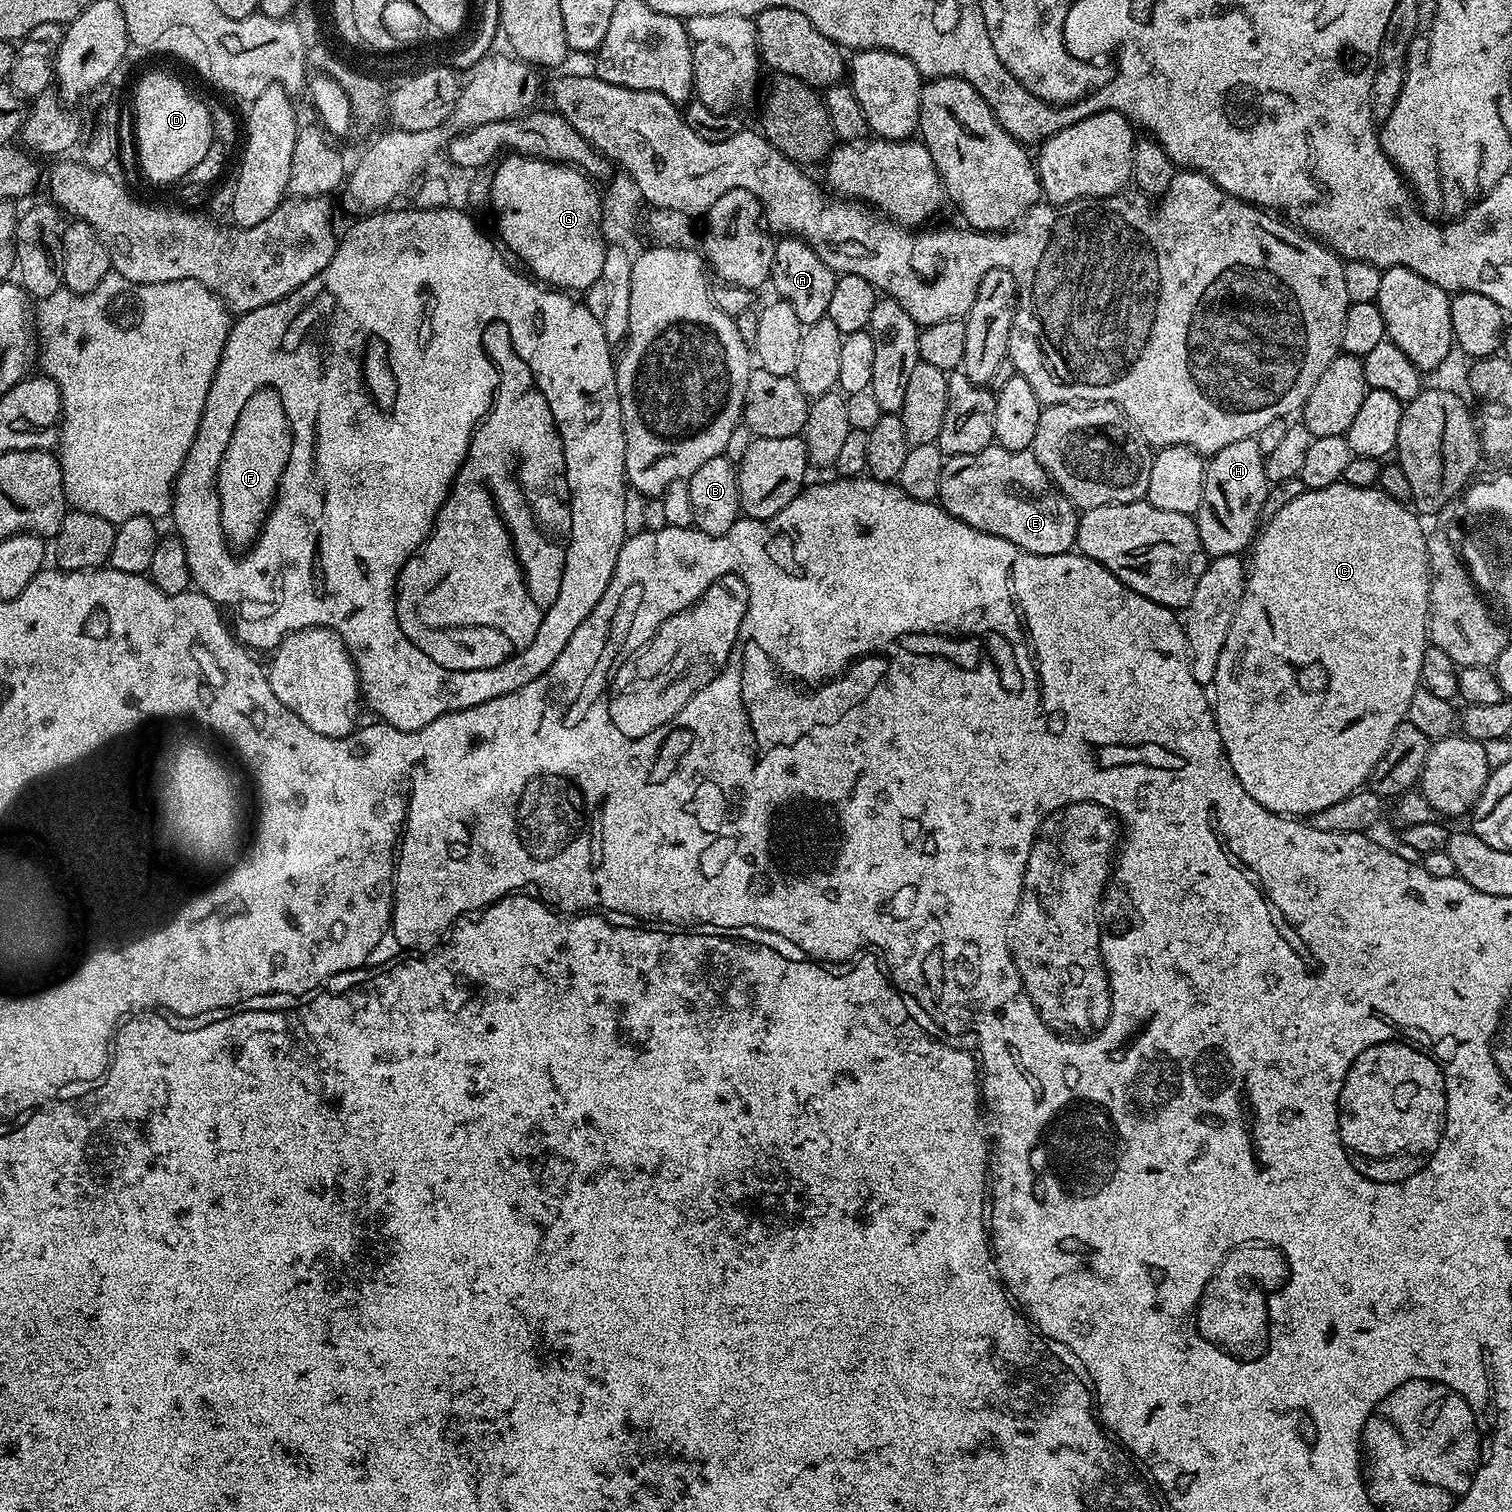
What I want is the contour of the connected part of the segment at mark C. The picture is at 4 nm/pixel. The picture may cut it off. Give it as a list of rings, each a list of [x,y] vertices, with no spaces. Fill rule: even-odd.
[[[1341,482],[1331,484],[1325,488],[1309,488],[1302,494],[1298,494],[1298,498],[1294,498],[1294,502],[1286,502],[1286,506],[1282,506],[1282,510],[1278,510],[1278,514],[1274,514],[1274,518],[1270,518],[1259,529],[1254,540],[1254,547],[1251,549],[1251,552],[1253,551],[1252,564],[1250,560],[1250,571],[1247,573],[1244,582],[1244,593],[1238,602],[1234,622],[1230,622],[1230,630],[1226,634],[1222,654],[1218,654],[1218,670],[1214,670],[1211,687],[1216,688],[1216,696],[1214,692],[1214,711],[1224,753],[1228,755],[1230,766],[1234,770],[1238,782],[1242,782],[1246,794],[1250,794],[1250,798],[1254,798],[1254,802],[1258,802],[1266,810],[1287,814],[1293,818],[1308,818],[1311,817],[1313,812],[1326,810],[1326,806],[1332,806],[1334,802],[1339,802],[1340,799],[1346,798],[1350,793],[1361,791],[1369,783],[1374,766],[1378,766],[1382,754],[1386,754],[1386,746],[1390,746],[1390,738],[1394,738],[1394,730],[1398,730],[1398,726],[1405,723],[1410,710],[1410,698],[1414,698],[1414,690],[1422,687],[1420,682],[1422,654],[1426,654],[1426,650],[1430,647],[1430,637],[1428,635],[1428,537],[1426,528],[1420,525],[1419,519],[1421,520],[1421,517],[1405,501],[1395,500],[1378,486],[1363,488],[1362,486],[1350,486]]]

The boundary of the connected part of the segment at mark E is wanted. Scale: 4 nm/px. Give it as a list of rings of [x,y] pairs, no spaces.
[[[993,446],[983,448],[976,456],[947,457],[938,503],[954,518],[986,534],[1006,538],[1035,556],[1071,552],[1076,543],[1078,509],[1061,494],[1031,451],[1015,452]]]

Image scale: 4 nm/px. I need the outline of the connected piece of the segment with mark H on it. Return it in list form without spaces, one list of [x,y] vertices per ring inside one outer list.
[[[1255,438],[1230,442],[1230,446],[1222,446],[1207,461],[1204,470],[1204,493],[1200,509],[1194,513],[1194,519],[1198,526],[1198,534],[1202,538],[1202,546],[1208,551],[1209,557],[1240,556],[1243,548],[1247,549],[1253,543],[1261,523],[1260,511],[1266,502],[1266,494],[1270,487],[1264,469],[1266,453],[1260,449]]]

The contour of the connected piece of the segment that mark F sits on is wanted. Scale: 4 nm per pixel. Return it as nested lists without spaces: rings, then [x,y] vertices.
[[[263,388],[250,396],[242,408],[234,434],[219,464],[216,502],[220,506],[220,526],[225,536],[234,544],[251,545],[261,533],[267,516],[275,503],[286,466],[289,464],[290,450],[293,449],[292,427],[286,414],[282,398],[274,388]]]

